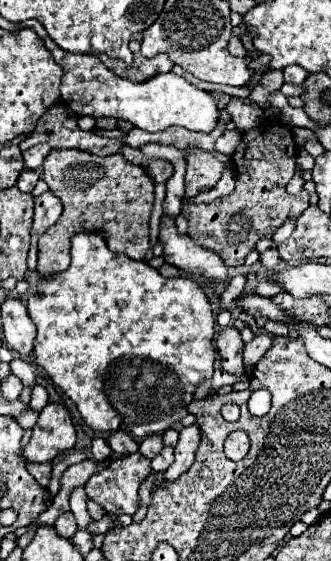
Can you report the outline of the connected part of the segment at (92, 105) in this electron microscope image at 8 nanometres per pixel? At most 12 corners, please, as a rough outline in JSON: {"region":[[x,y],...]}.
{"region":[[38,37],[66,71],[62,101],[76,115],[116,117],[144,131],[210,133],[210,93],[160,73],[120,79],[96,55]]}

